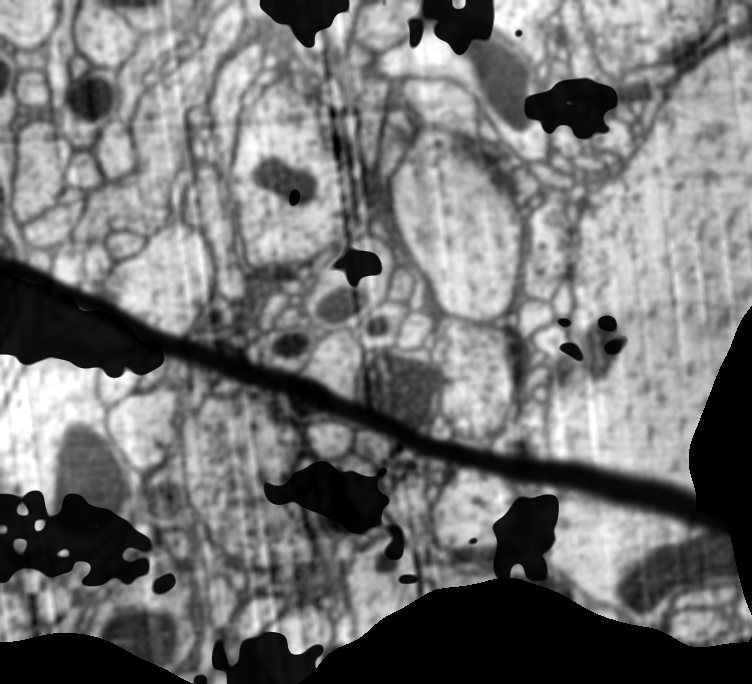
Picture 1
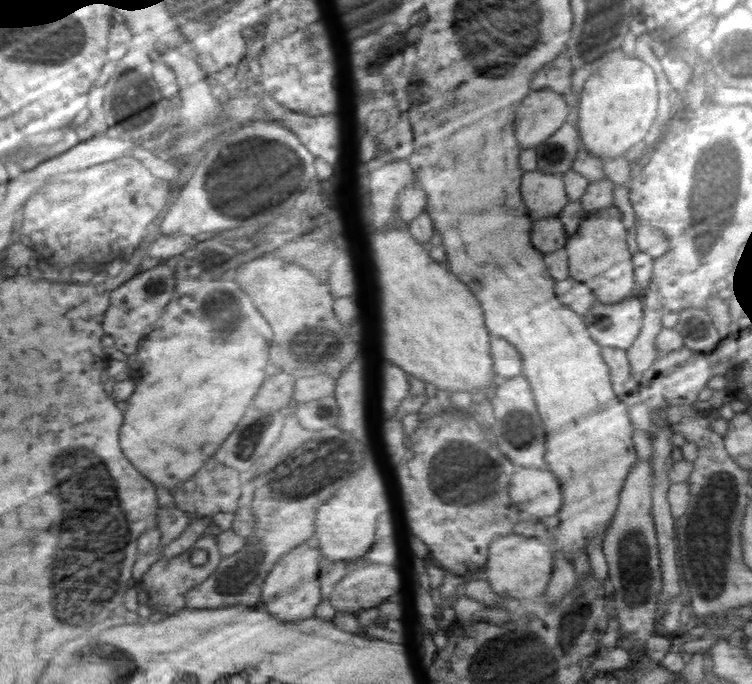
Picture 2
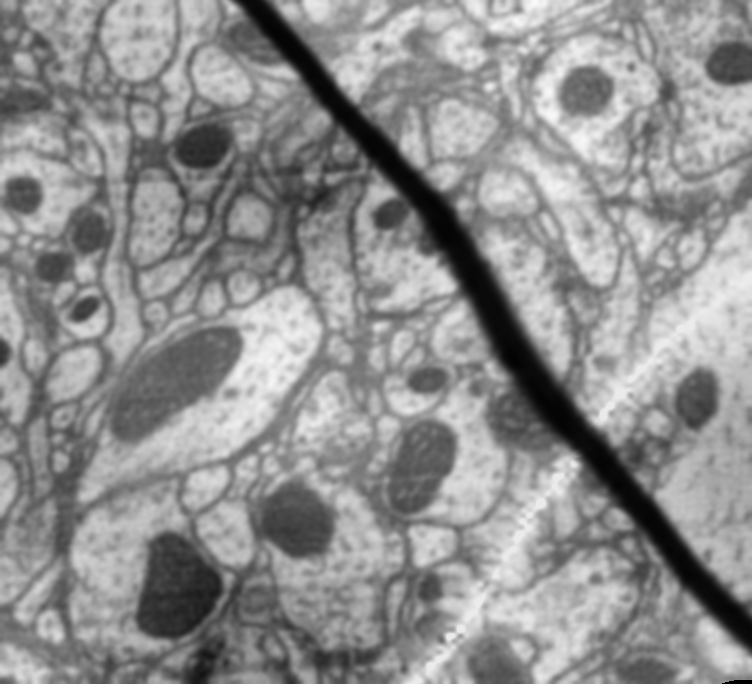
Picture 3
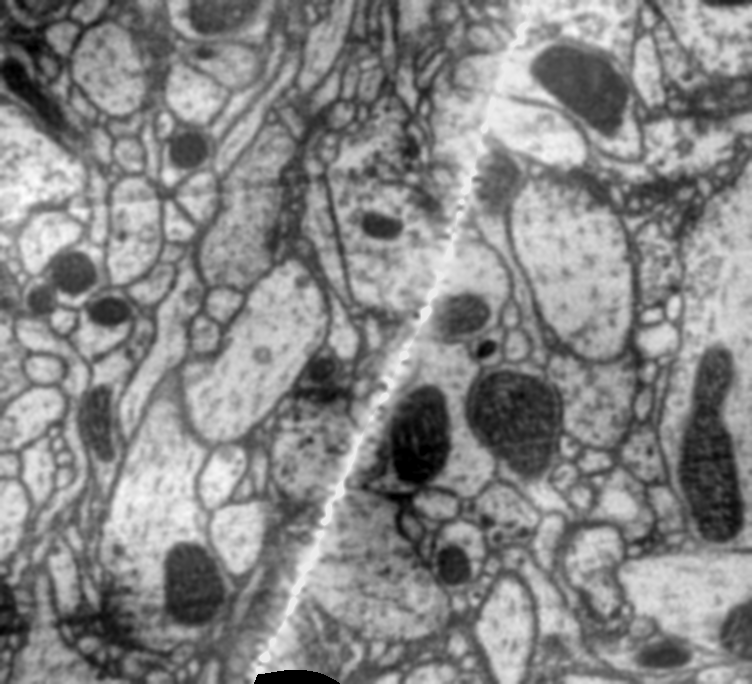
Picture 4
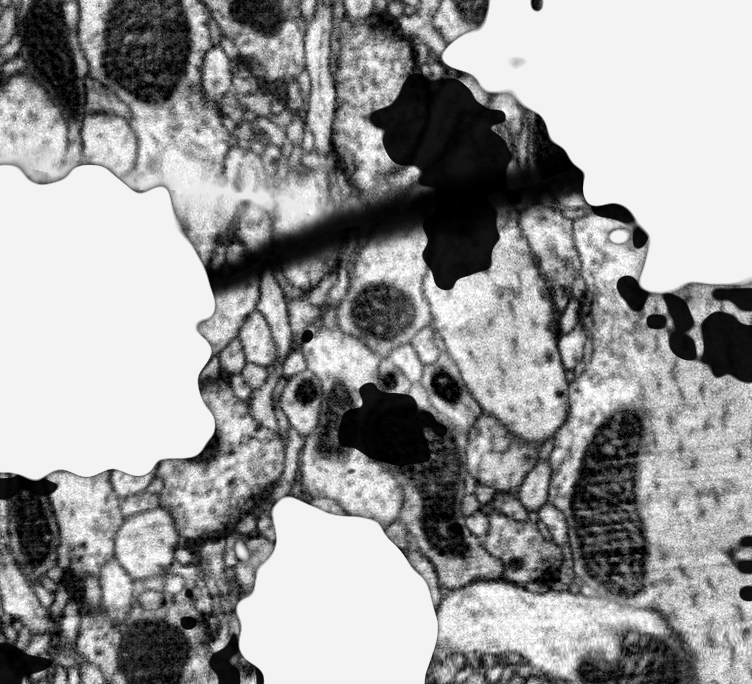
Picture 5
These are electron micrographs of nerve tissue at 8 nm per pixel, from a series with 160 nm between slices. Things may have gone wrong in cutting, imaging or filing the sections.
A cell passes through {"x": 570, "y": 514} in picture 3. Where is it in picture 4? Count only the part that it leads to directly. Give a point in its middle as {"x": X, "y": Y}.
{"x": 552, "y": 528}

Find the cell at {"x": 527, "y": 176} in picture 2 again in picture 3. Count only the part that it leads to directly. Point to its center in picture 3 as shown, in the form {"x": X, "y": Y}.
{"x": 250, "y": 219}

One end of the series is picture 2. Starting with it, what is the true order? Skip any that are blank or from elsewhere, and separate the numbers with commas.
2, 5, 4, 1, 3

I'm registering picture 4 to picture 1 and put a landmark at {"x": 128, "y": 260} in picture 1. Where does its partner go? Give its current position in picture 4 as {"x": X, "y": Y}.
{"x": 233, "y": 318}

